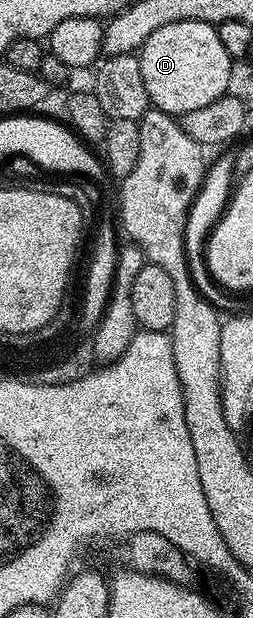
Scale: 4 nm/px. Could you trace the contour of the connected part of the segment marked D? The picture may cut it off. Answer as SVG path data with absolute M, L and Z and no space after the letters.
M175 21L155 29L139 48L143 85L147 85L150 104L156 110L180 117L193 109L210 105L225 95L234 60L219 42L216 26L203 21Z

